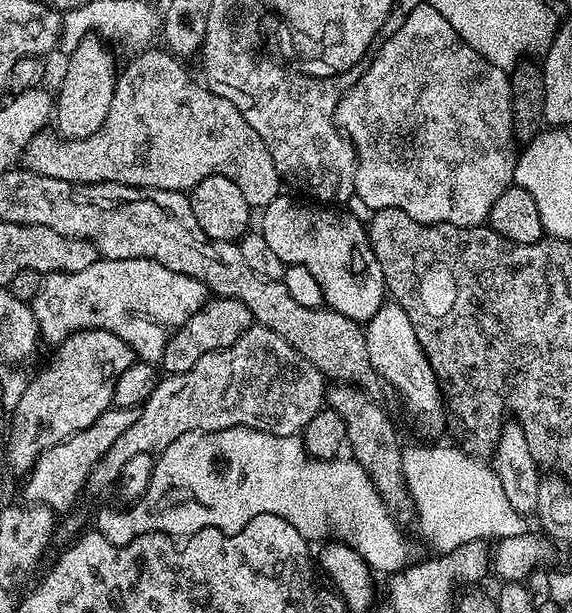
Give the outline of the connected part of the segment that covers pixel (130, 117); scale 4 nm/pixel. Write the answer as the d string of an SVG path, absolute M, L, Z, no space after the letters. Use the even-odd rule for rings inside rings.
M161 47L153 48L139 51L135 55L138 57L123 72L121 69L117 73L110 118L100 130L96 130L96 134L79 140L63 140L53 131L43 130L28 142L21 163L29 171L73 184L127 184L184 193L204 182L204 178L223 176L236 182L240 194L244 194L244 202L248 202L251 209L261 210L269 206L280 194L281 188L278 187L283 187L284 181L278 175L276 162L272 162L272 154L268 154L268 146L260 134L248 126L244 114L240 114L228 98L220 98L220 94L211 92L205 83L198 81L197 84L186 73L182 65L185 63L179 57L170 55Z

